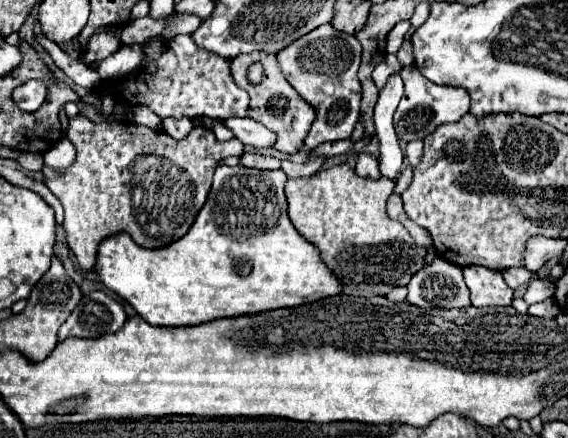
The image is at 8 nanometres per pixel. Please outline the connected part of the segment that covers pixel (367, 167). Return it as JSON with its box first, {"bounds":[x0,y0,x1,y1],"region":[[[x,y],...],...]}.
{"bounds":[355,153,379,179],"region":[[[359,153],[355,171],[357,171],[357,175],[361,175],[361,177],[379,179],[379,163],[377,163],[377,159],[375,159],[373,155],[369,155],[369,153]]]}

